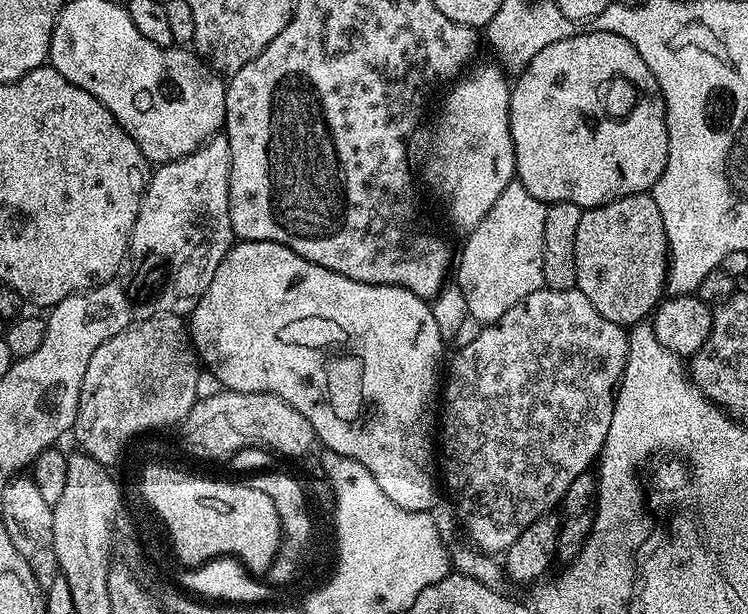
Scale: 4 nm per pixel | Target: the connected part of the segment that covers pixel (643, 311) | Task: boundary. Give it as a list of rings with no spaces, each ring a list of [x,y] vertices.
[[[639,192],[596,208],[583,209],[578,218],[578,234],[574,234],[574,270],[576,291],[590,298],[590,306],[594,306],[602,318],[610,318],[610,322],[621,326],[647,321],[665,295],[668,282],[666,226],[662,222],[662,210],[658,210],[658,202],[654,202],[652,195]]]

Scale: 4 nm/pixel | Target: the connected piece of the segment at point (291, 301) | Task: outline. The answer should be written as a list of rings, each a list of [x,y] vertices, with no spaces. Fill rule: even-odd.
[[[245,240],[233,243],[231,250],[222,258],[218,270],[214,270],[214,278],[210,286],[206,286],[206,294],[198,302],[198,306],[190,314],[190,331],[192,347],[203,367],[218,378],[221,389],[230,392],[265,392],[282,398],[306,422],[310,422],[315,439],[324,443],[329,452],[337,452],[346,458],[354,458],[354,462],[362,462],[366,470],[382,486],[386,498],[390,502],[398,502],[406,510],[426,512],[435,509],[436,480],[438,484],[438,460],[432,457],[434,452],[434,416],[432,420],[432,403],[438,400],[438,384],[436,388],[436,371],[440,368],[440,347],[442,341],[438,322],[434,322],[432,305],[420,296],[416,296],[405,288],[395,288],[385,284],[363,284],[357,280],[346,278],[334,270],[326,270],[326,266],[318,266],[282,246],[269,240]]]

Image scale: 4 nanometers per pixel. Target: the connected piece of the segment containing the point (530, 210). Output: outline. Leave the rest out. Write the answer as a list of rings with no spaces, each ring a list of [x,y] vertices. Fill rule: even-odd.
[[[513,178],[506,190],[498,194],[486,218],[482,218],[482,222],[467,233],[468,241],[464,249],[458,252],[454,284],[466,298],[468,314],[480,325],[496,323],[502,314],[506,314],[506,310],[514,310],[518,302],[544,287],[542,238],[548,209],[549,205],[534,198],[534,194],[530,194],[520,180]]]

